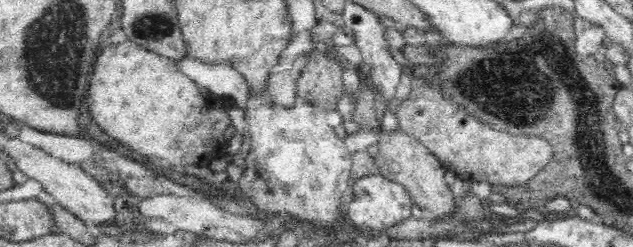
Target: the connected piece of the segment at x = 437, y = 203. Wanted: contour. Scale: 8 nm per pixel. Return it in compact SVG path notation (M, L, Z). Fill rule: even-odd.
M380 128L378 132L379 153L375 157L375 162L379 172L385 175L385 178L401 183L412 196L412 202L422 210L432 212L435 219L439 221L443 218L447 219L445 214L455 210L455 203L453 203L453 193L449 185L445 183L446 170L439 159L424 144L409 136L401 128L397 132L387 132Z

